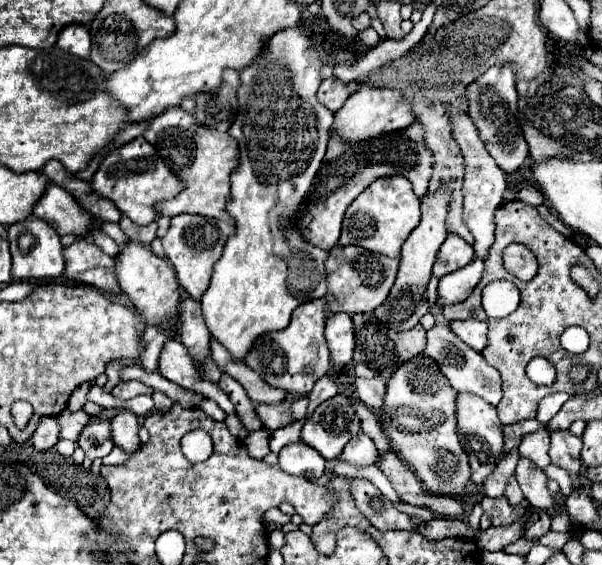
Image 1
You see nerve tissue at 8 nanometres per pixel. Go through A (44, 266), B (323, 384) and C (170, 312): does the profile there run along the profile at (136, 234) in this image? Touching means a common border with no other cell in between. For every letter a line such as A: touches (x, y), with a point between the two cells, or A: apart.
A: apart
B: apart
C: touches (139, 242)

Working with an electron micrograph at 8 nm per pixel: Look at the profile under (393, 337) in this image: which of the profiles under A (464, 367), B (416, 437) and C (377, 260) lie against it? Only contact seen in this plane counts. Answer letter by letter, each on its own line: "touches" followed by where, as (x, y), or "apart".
A: touches (426, 343)
B: touches (405, 363)
C: touches (361, 312)

